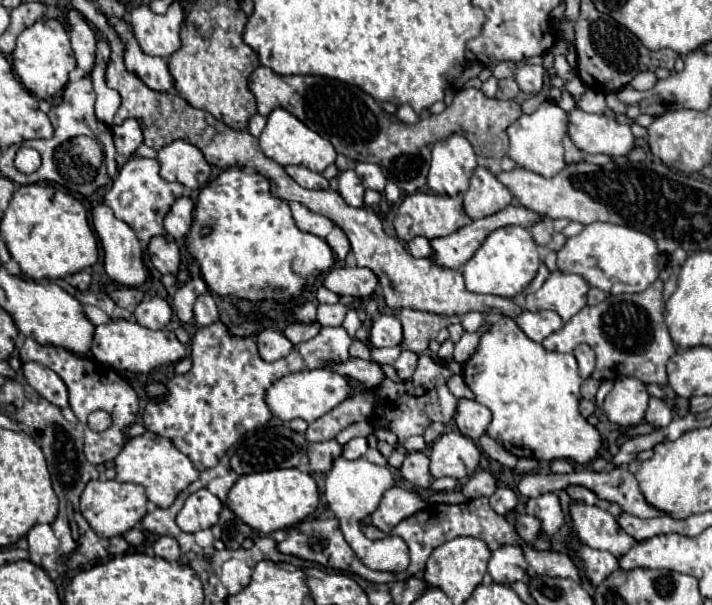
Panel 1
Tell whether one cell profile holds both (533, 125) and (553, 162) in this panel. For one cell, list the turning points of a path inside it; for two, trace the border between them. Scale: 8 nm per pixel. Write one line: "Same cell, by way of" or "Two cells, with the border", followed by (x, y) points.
Same cell, by way of (541, 146)

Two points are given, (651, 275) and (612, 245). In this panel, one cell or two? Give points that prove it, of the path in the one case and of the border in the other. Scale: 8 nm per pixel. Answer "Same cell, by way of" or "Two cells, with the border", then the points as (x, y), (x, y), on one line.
Same cell, by way of (642, 256)

